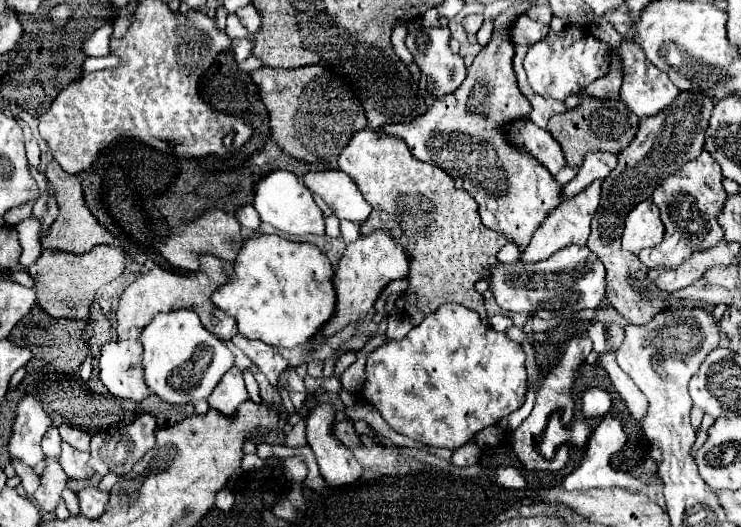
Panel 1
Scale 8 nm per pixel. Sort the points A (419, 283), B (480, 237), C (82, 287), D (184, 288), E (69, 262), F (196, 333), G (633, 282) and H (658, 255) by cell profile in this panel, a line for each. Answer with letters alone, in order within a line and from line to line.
A B
C E
D
F
G
H

